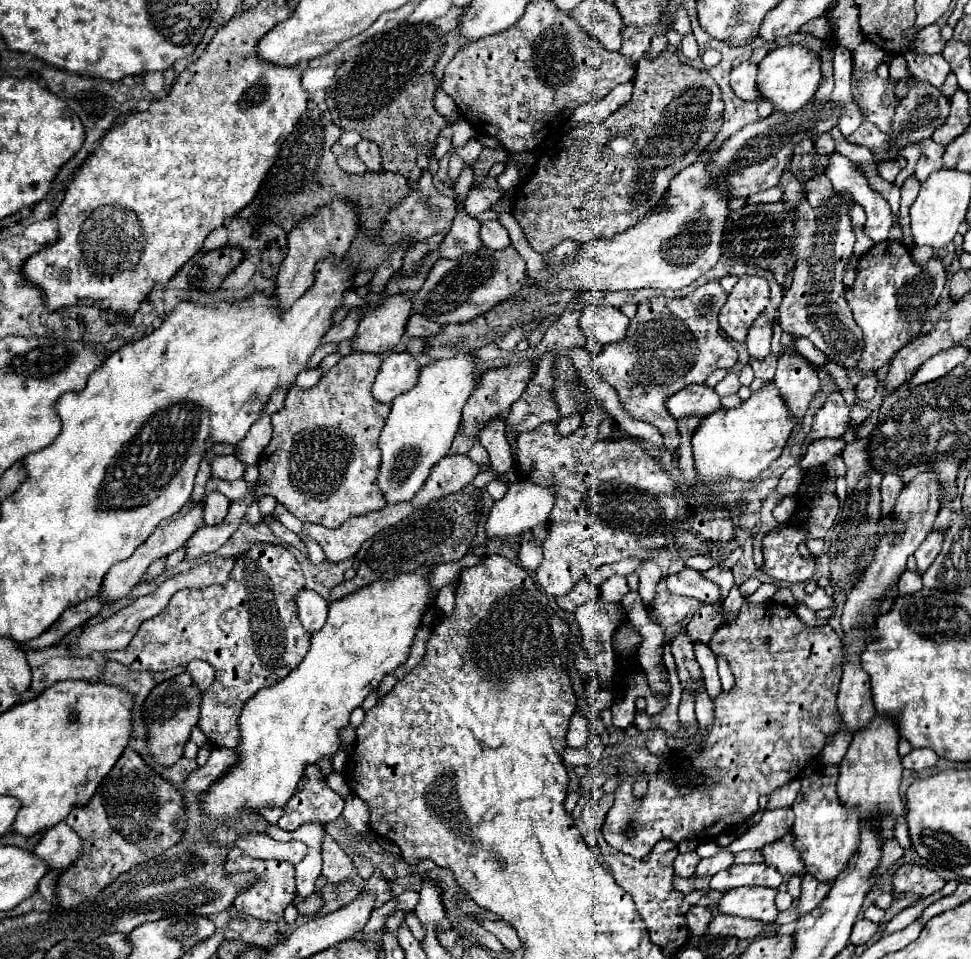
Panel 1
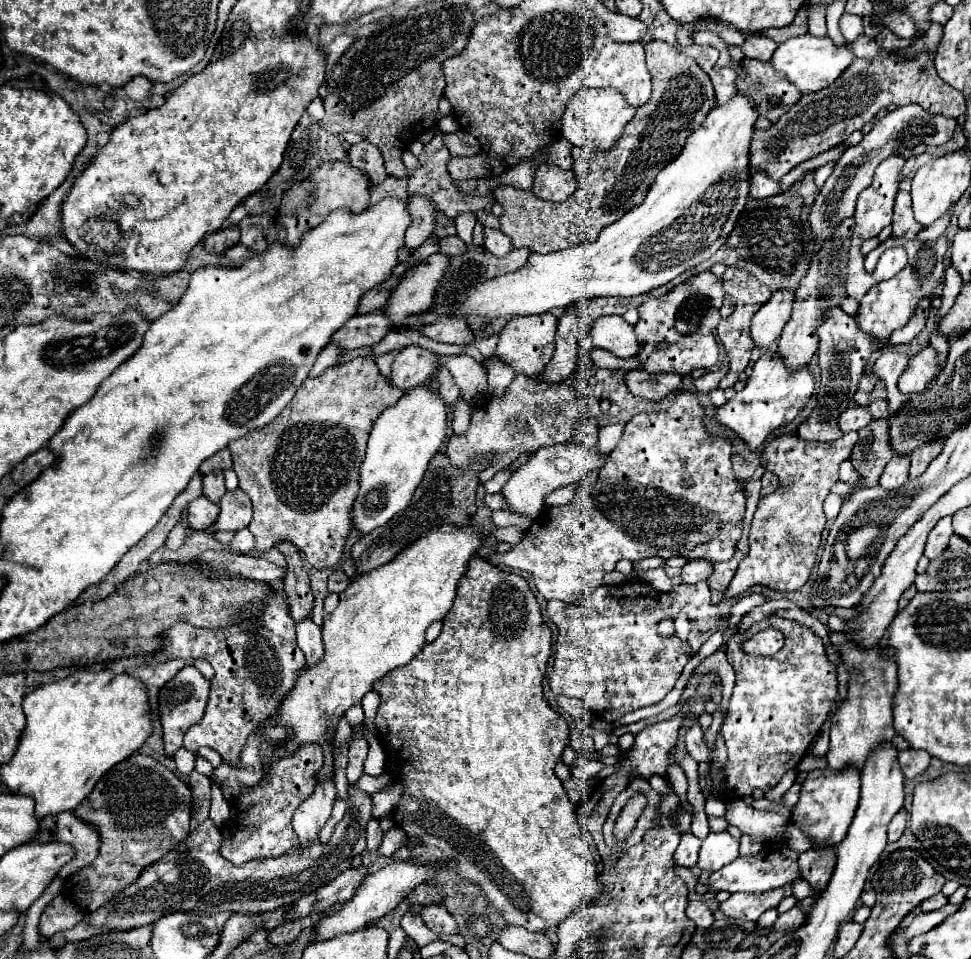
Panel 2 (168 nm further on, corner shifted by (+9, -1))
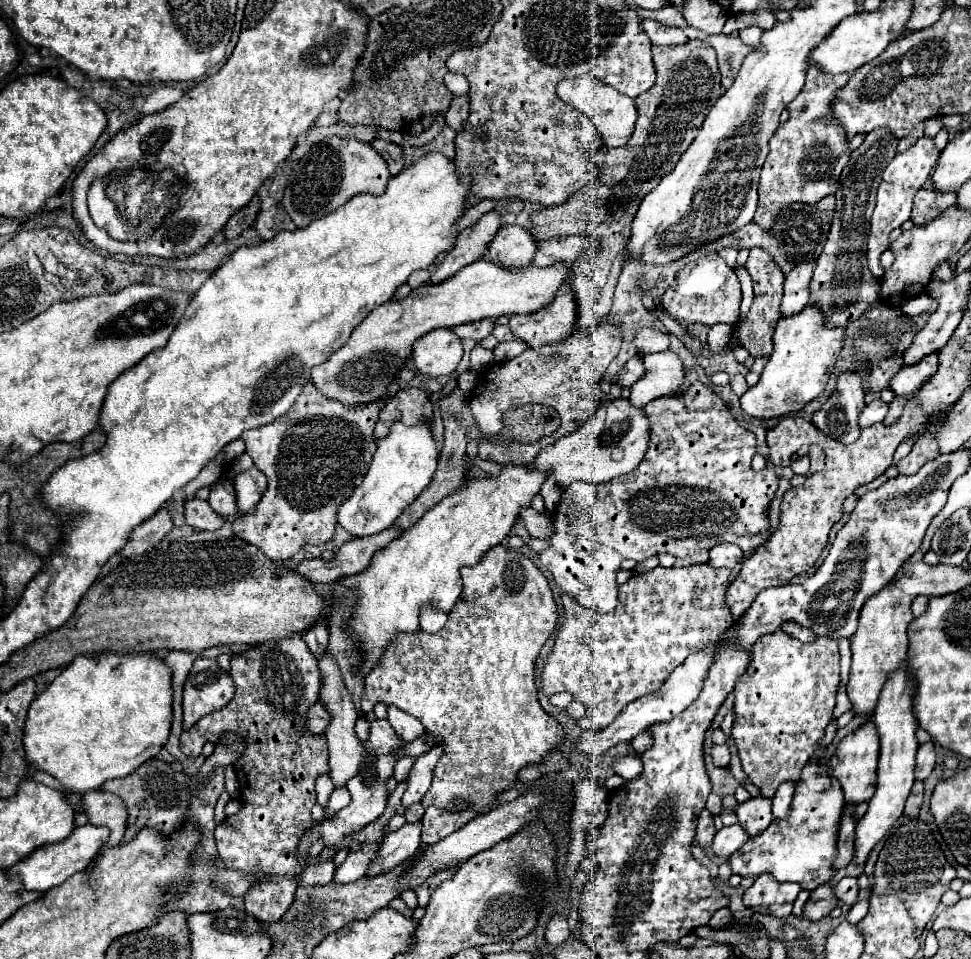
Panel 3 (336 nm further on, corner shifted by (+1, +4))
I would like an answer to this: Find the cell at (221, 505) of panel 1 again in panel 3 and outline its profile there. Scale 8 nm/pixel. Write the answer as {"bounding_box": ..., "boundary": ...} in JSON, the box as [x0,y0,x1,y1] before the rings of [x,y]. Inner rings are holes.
{"bounding_box":[184,498,226,530],"boundary":[[[190,498],[184,504],[184,518],[186,524],[196,528],[196,530],[220,530],[222,524],[226,522],[222,516],[218,516],[210,504],[206,500],[198,500],[198,498]]]}

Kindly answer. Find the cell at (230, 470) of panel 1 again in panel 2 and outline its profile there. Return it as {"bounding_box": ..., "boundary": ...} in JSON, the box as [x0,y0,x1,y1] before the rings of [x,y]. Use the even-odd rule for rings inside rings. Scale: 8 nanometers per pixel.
{"bounding_box":[204,471,226,503],"boundary":[[[212,471],[212,473],[206,473],[204,475],[204,495],[218,503],[222,499],[222,495],[226,493],[226,487],[224,487],[224,471]]]}

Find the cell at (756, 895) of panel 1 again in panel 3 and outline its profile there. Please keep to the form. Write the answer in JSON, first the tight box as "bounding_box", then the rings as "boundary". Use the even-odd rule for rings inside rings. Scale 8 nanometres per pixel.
{"bounding_box":[744,872,800,920],"boundary":[[[766,872],[764,876],[758,876],[754,884],[744,892],[744,904],[754,912],[770,914],[784,920],[790,916],[792,904],[800,890],[800,884],[780,884]]]}

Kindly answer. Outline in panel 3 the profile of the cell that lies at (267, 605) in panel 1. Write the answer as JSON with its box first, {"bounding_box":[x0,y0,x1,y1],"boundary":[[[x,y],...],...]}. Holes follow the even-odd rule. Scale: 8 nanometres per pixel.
{"bounding_box":[180,636,336,922],"boundary":[[[290,636],[286,640],[274,640],[258,644],[256,648],[236,656],[232,660],[232,678],[236,684],[236,696],[224,706],[220,712],[212,712],[198,720],[190,730],[182,732],[180,748],[186,756],[200,756],[202,746],[206,742],[216,744],[226,732],[236,732],[246,742],[246,752],[234,764],[238,774],[238,790],[240,790],[240,804],[242,810],[236,816],[228,816],[216,828],[216,844],[222,862],[230,870],[250,872],[260,886],[254,886],[246,896],[246,912],[256,916],[264,922],[276,922],[284,916],[284,912],[294,902],[294,894],[298,888],[298,876],[314,864],[324,864],[332,860],[336,852],[324,850],[320,856],[300,860],[298,850],[300,838],[308,828],[312,828],[312,806],[316,804],[316,790],[314,782],[318,776],[328,774],[328,744],[324,744],[322,734],[310,734],[306,728],[308,708],[318,700],[320,690],[320,670],[316,668],[316,658],[308,650],[302,636]]]}

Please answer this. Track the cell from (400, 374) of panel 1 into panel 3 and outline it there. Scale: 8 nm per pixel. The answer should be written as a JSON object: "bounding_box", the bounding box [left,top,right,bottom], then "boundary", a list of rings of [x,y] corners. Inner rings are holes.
{"bounding_box":[412,328,462,376],"boundary":[[[436,328],[416,340],[412,360],[420,374],[448,376],[462,360],[462,342],[450,328]]]}

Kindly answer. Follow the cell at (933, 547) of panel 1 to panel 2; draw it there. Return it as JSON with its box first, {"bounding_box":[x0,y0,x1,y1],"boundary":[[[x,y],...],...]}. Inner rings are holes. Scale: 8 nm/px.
{"bounding_box":[924,515,954,559],"boundary":[[[948,515],[948,517],[942,517],[942,519],[936,523],[936,527],[930,531],[930,535],[928,535],[928,541],[926,541],[926,547],[924,547],[924,555],[926,555],[928,559],[938,557],[938,555],[946,549],[948,539],[950,539],[952,533],[954,533],[954,531],[952,531],[952,517],[950,517],[950,515]]]}

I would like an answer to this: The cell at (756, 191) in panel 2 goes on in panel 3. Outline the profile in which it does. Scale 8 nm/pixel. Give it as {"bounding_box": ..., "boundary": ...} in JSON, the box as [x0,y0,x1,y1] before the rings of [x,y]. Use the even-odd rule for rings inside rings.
{"bounding_box":[754,66,850,228],"boundary":[[[810,66],[802,92],[788,106],[790,118],[786,126],[778,126],[770,140],[770,154],[758,186],[758,210],[754,214],[754,222],[762,228],[774,228],[780,212],[794,202],[816,204],[824,196],[836,192],[840,174],[850,160],[850,148],[844,128],[840,128],[840,122],[832,120],[832,104],[836,92],[842,90],[848,80],[850,74],[828,76],[816,66]]]}

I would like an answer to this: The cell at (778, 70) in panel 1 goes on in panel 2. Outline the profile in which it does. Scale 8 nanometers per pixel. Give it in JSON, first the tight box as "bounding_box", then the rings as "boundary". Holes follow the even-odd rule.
{"bounding_box":[770,35,854,93],"boundary":[[[802,35],[780,43],[770,59],[770,65],[774,67],[776,73],[782,73],[792,85],[796,85],[800,93],[814,93],[834,83],[852,61],[854,61],[854,53],[848,47],[838,49],[830,37]]]}

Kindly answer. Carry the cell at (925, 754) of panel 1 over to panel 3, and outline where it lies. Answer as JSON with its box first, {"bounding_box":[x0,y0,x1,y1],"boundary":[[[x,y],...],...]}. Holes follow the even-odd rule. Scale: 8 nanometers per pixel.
{"bounding_box":[914,744,936,780],"boundary":[[[920,744],[918,752],[916,752],[916,768],[914,768],[914,776],[916,780],[926,780],[930,776],[930,772],[934,770],[934,760],[936,760],[936,752],[934,752],[934,744]]]}

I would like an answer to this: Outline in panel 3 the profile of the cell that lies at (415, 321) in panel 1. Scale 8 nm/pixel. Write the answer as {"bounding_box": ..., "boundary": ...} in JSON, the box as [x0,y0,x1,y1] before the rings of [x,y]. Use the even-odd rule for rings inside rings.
{"bounding_box":[452,320,494,340],"boundary":[[[478,320],[478,322],[470,322],[470,324],[462,324],[452,328],[452,332],[458,338],[474,338],[474,340],[484,340],[486,336],[490,336],[494,330],[494,322],[492,320]]]}

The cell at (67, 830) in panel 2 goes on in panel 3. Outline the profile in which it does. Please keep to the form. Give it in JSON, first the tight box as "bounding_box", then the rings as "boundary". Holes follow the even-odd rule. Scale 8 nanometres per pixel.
{"bounding_box":[84,790,128,848],"boundary":[[[104,790],[86,792],[84,810],[90,818],[90,824],[98,824],[98,826],[106,824],[110,828],[110,842],[106,844],[106,848],[112,848],[122,842],[126,832],[128,810],[124,808],[124,802],[120,802],[116,794]]]}

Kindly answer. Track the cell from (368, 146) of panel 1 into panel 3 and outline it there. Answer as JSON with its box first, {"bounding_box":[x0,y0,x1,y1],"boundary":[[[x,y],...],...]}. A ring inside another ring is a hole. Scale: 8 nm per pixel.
{"bounding_box":[372,140,404,174],"boundary":[[[372,140],[372,146],[384,156],[388,168],[390,168],[390,174],[398,174],[402,168],[404,168],[404,150],[402,146],[394,144],[394,142],[388,142],[388,140]]]}

